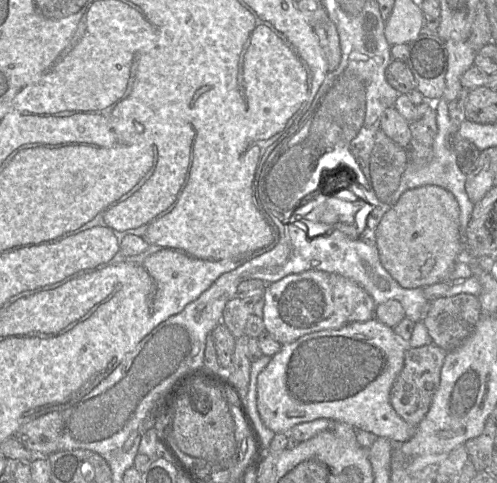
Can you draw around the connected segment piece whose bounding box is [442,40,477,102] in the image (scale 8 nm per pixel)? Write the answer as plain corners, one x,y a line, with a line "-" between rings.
446,40
447,71
445,75
445,89
442,98
447,102
454,100
463,89
461,76
474,65
476,51
466,41

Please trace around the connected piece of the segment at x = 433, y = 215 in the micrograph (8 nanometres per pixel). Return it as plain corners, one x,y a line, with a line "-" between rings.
436,185
405,191
383,215
376,229
376,244
382,266
401,287
424,288
449,282
462,251
456,198

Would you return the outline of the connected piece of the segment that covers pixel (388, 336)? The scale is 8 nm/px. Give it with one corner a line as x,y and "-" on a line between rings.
374,317
363,322
352,322
337,329
326,329
304,335
282,344
281,349
257,377
257,409
264,425
275,433
288,433
296,424
327,418
345,422
385,437
395,445
410,439
416,426
401,418
390,402
393,383
403,368
404,357
410,346
393,328

